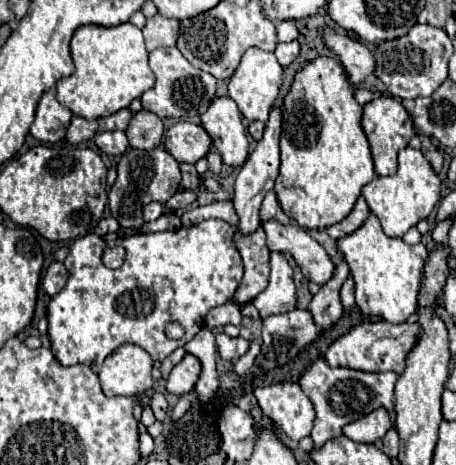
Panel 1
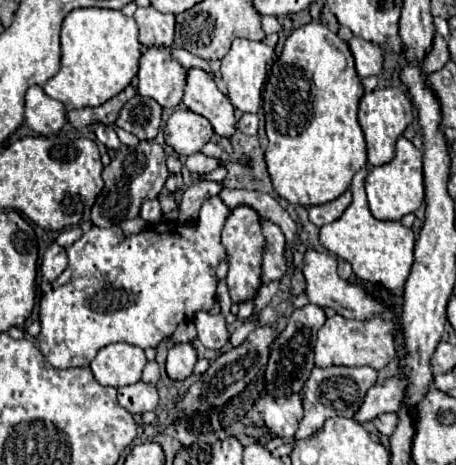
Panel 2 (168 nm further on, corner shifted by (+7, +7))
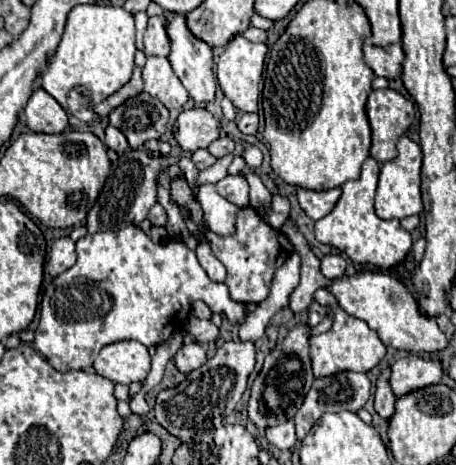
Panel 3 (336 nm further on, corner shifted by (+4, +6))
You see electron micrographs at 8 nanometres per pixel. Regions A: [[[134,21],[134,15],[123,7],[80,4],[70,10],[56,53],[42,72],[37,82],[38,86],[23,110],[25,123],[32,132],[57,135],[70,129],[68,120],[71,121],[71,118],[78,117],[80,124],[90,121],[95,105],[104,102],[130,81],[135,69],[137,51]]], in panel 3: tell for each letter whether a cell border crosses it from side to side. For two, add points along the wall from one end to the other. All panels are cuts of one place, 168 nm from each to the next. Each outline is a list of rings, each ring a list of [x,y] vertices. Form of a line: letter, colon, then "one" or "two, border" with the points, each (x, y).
A: two, border (38, 86), (47, 92), (71, 117)

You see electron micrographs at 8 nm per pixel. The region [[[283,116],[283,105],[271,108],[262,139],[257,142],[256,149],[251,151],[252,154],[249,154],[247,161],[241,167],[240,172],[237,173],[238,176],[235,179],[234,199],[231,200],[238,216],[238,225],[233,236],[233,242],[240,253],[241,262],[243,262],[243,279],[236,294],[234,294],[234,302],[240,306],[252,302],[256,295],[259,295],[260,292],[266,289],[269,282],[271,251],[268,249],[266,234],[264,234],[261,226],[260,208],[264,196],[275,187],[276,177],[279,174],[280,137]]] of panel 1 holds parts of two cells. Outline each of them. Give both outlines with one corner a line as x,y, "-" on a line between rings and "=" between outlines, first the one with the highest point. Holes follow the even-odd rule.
273,107
270,110
268,122
265,124
265,130
262,139
257,142
256,149
251,151
244,166
237,173
235,179
235,192
232,203
236,215
238,216
238,225
236,231
241,235
252,235
257,228
261,227
260,208
264,196
275,187
276,177
279,174
280,166
280,137
282,131
282,120
284,116
284,107
=
262,226
248,236
236,231
233,242
243,262
243,279
234,294
234,302
242,306
252,302
256,295
268,286
271,273
269,266
271,251
268,249

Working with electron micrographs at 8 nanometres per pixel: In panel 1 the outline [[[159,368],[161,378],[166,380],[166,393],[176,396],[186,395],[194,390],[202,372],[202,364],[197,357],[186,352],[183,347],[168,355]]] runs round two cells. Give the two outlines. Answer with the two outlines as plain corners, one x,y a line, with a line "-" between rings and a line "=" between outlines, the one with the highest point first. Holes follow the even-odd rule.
183,347
175,349
173,353
168,355
168,357
166,357
166,359
161,362
161,367
159,367
161,378
163,378
164,380
167,379
170,371
174,369
175,365
178,364
184,356
186,356
186,351
=
186,352
186,356
175,365
168,378
165,379
166,393
176,396
190,393
200,378
200,372
202,372
200,361
194,355

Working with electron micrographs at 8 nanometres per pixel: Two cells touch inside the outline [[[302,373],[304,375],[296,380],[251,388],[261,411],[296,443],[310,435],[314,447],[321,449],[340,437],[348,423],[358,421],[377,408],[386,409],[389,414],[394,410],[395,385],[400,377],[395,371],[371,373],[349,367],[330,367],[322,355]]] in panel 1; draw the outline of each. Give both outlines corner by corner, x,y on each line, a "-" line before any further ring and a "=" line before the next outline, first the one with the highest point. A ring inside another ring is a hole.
322,355
302,373
304,375
297,377
296,381
316,410
316,418
310,432
316,449
321,449
332,439
340,437
348,423
358,421
377,408
386,409
389,414
394,410
395,385
400,377
395,371
371,373
349,367
330,367
=
294,379
252,387
261,411
282,433
298,443
308,437
313,429
316,410
308,395
305,395

